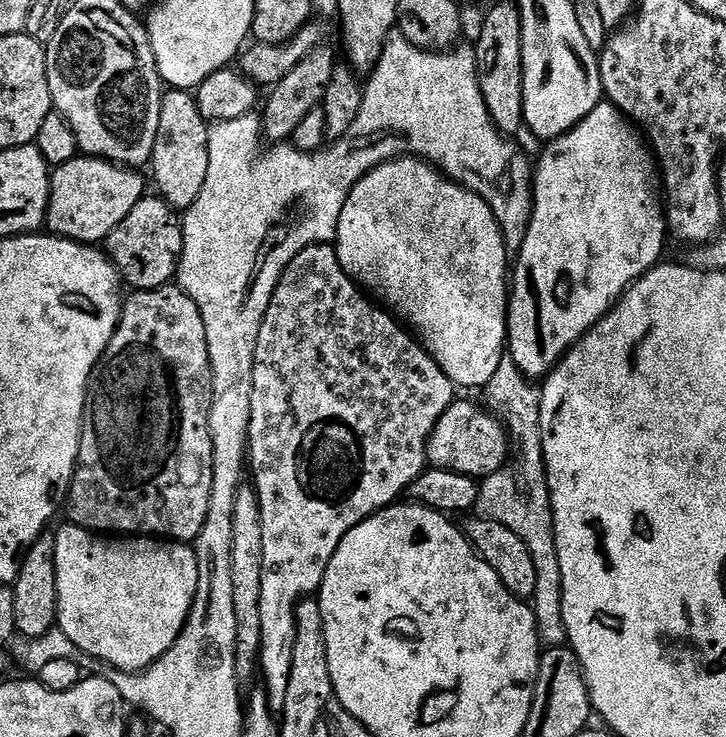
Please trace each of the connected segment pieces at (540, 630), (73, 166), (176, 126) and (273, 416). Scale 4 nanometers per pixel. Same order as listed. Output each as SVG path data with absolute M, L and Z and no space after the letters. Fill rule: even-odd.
M511 358L498 362L494 378L482 390L487 407L506 425L513 445L520 444L520 453L515 453L513 466L505 466L499 472L483 477L479 481L478 502L474 512L477 517L493 520L506 530L518 534L534 558L534 570L537 582L530 601L533 614L536 615L536 632L544 646L560 646L568 639L566 622L562 622L562 566L558 566L558 546L554 538L554 514L548 489L548 475L542 454L542 430L540 429L540 388Z
M78 154L70 162L52 168L51 173L47 231L53 236L61 236L64 240L77 240L80 244L96 246L107 241L114 226L118 226L118 222L122 222L122 218L126 218L126 214L130 214L130 210L134 210L134 206L138 206L138 202L146 195L144 180L139 176L139 171L112 164L108 160L97 160L94 156Z
M174 88L161 95L158 138L154 138L150 169L152 180L156 183L155 191L173 210L187 210L194 206L194 202L198 202L198 194L202 194L202 186L206 183L206 173L210 167L209 127L209 121L202 118L191 91Z
M331 243L311 244L302 250L286 266L280 275L278 286L270 298L270 306L266 310L266 318L262 318L262 326L258 330L258 346L254 354L254 382L250 390L250 422L248 423L247 459L250 468L256 471L254 487L258 494L258 502L262 506L262 599L258 605L258 615L262 621L262 646L260 647L259 673L263 676L262 687L268 696L268 705L273 713L284 711L286 689L290 686L290 665L294 652L294 634L296 633L296 607L300 600L312 598L319 593L322 582L326 578L326 570L330 566L330 558L338 550L342 538L354 530L366 518L375 512L381 512L389 504L397 503L407 493L409 485L417 480L429 467L428 439L436 423L445 410L457 399L456 385L442 374L438 362L424 349L423 344L412 335L405 325L401 324L391 312L377 306L342 270L336 257L336 249Z

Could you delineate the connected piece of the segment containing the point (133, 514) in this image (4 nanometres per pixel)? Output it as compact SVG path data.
M179 286L145 288L131 293L133 296L123 301L120 321L100 356L96 369L88 380L88 396L84 399L84 429L80 435L80 453L76 459L76 469L72 484L68 488L67 523L77 524L88 532L115 534L117 537L150 536L173 542L194 542L206 522L210 510L210 486L212 485L212 439L210 438L210 402L212 401L212 367L210 350L206 346L206 322L198 314L198 306Z

